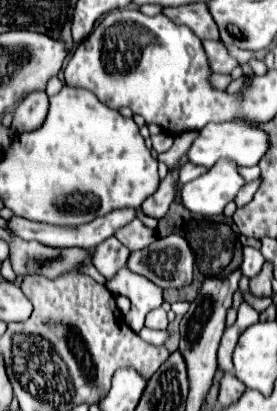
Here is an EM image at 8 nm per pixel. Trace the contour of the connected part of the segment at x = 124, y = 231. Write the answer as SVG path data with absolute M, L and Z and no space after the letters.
M138 218L128 222L126 226L116 230L116 238L128 248L128 250L140 250L146 248L148 244L152 244L152 240L156 238L156 232L146 228Z

